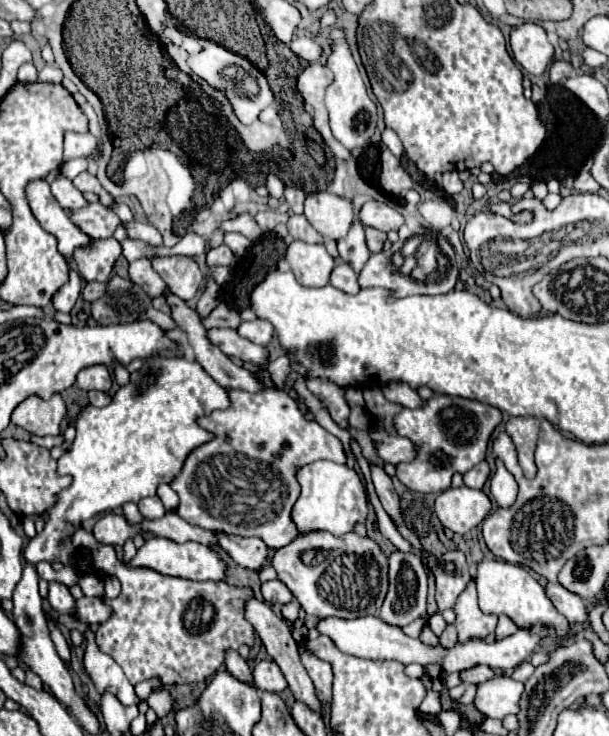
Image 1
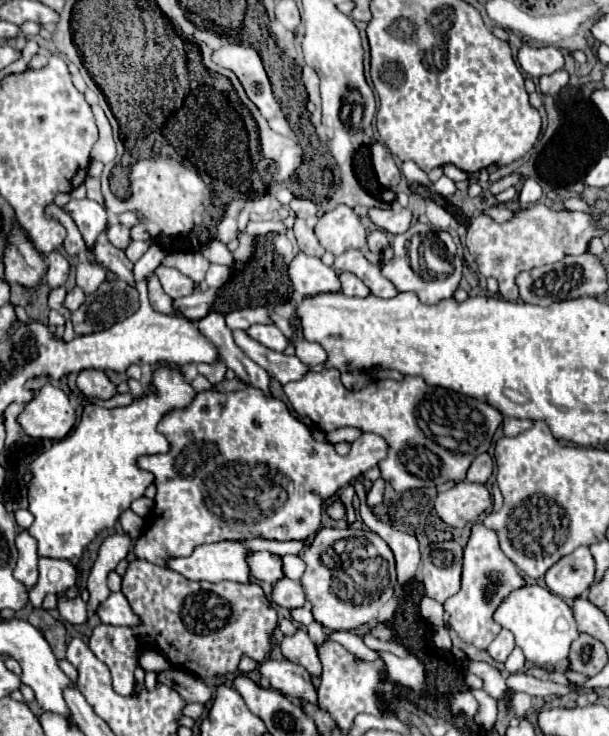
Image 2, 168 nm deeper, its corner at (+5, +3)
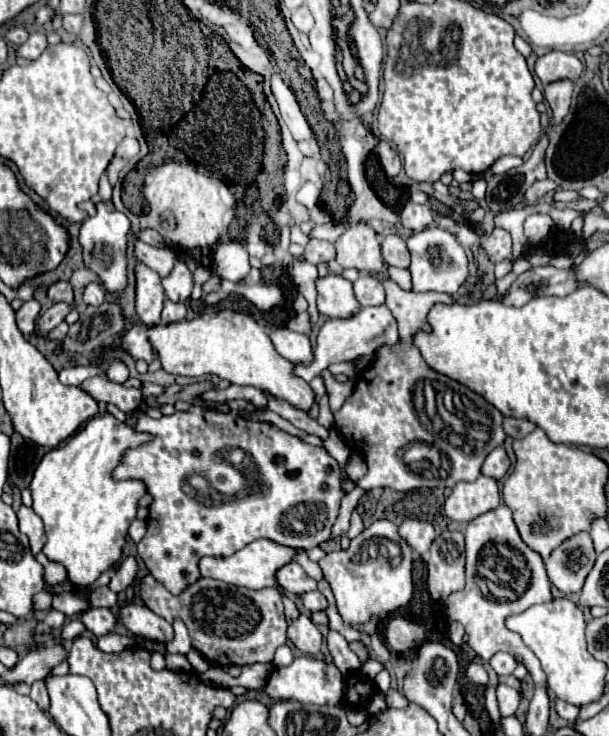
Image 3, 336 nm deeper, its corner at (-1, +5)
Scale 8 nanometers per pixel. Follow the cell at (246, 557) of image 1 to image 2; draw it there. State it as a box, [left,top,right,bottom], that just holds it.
[248,552,284,584]

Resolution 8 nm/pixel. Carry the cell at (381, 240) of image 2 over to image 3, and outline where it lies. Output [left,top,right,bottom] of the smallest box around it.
[382,234,410,268]

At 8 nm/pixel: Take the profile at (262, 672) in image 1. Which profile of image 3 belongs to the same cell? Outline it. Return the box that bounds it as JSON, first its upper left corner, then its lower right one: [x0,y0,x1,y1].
[266,656,344,706]

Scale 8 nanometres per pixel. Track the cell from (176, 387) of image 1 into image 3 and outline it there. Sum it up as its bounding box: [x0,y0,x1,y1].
[30,414,154,590]

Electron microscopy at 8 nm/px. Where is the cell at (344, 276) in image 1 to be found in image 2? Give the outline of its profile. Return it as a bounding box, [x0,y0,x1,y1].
[340,272,370,298]

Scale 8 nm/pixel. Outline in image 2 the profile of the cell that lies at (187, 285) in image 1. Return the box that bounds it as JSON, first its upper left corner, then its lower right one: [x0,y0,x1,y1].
[156,266,194,298]

